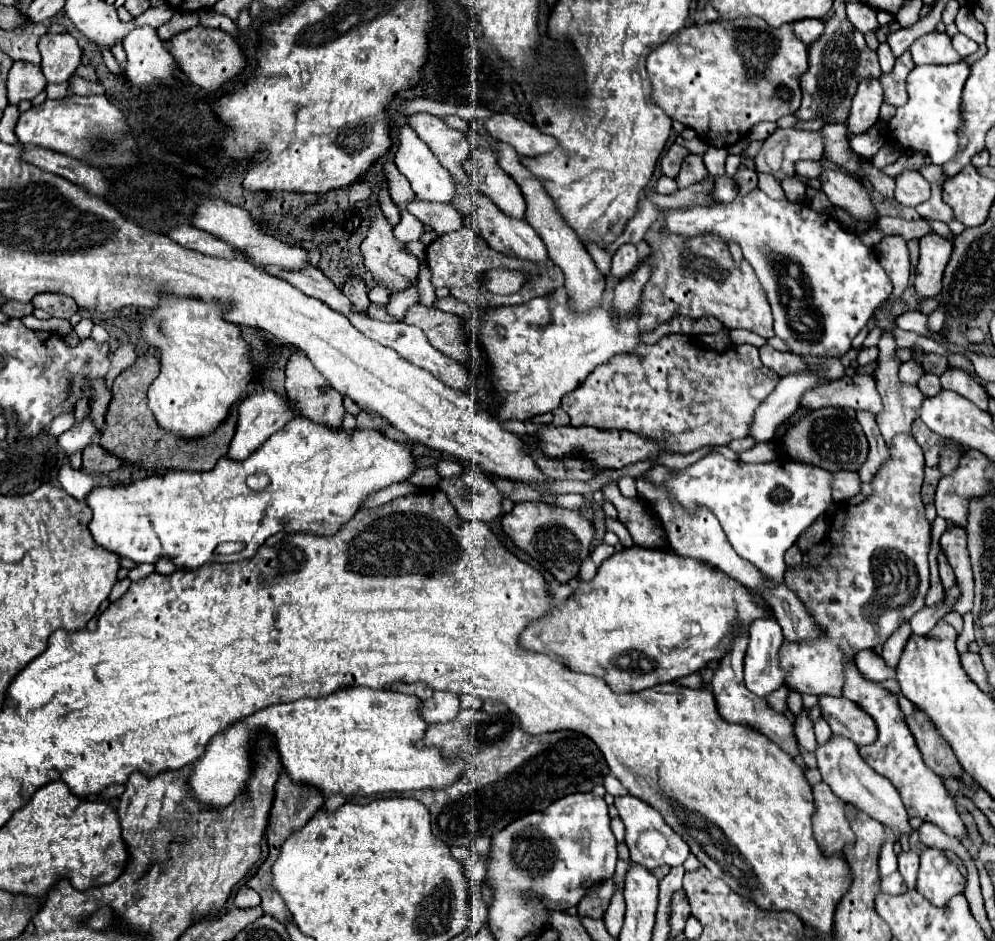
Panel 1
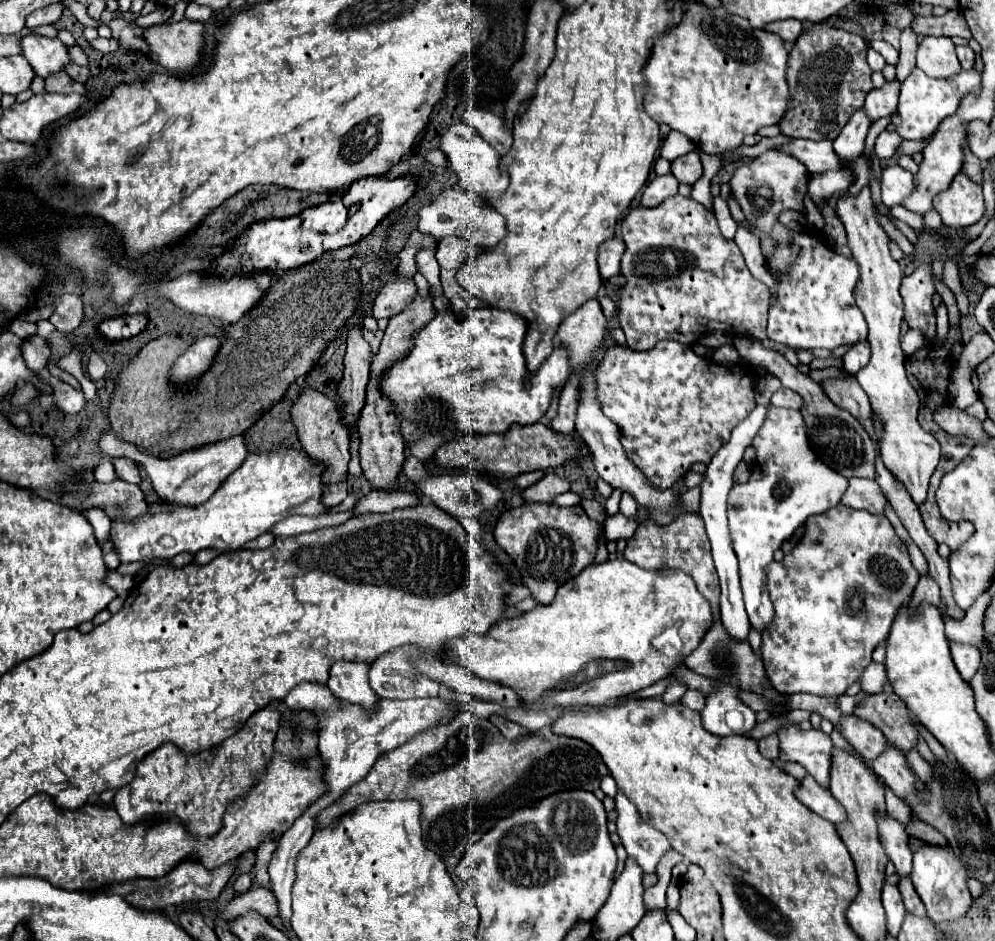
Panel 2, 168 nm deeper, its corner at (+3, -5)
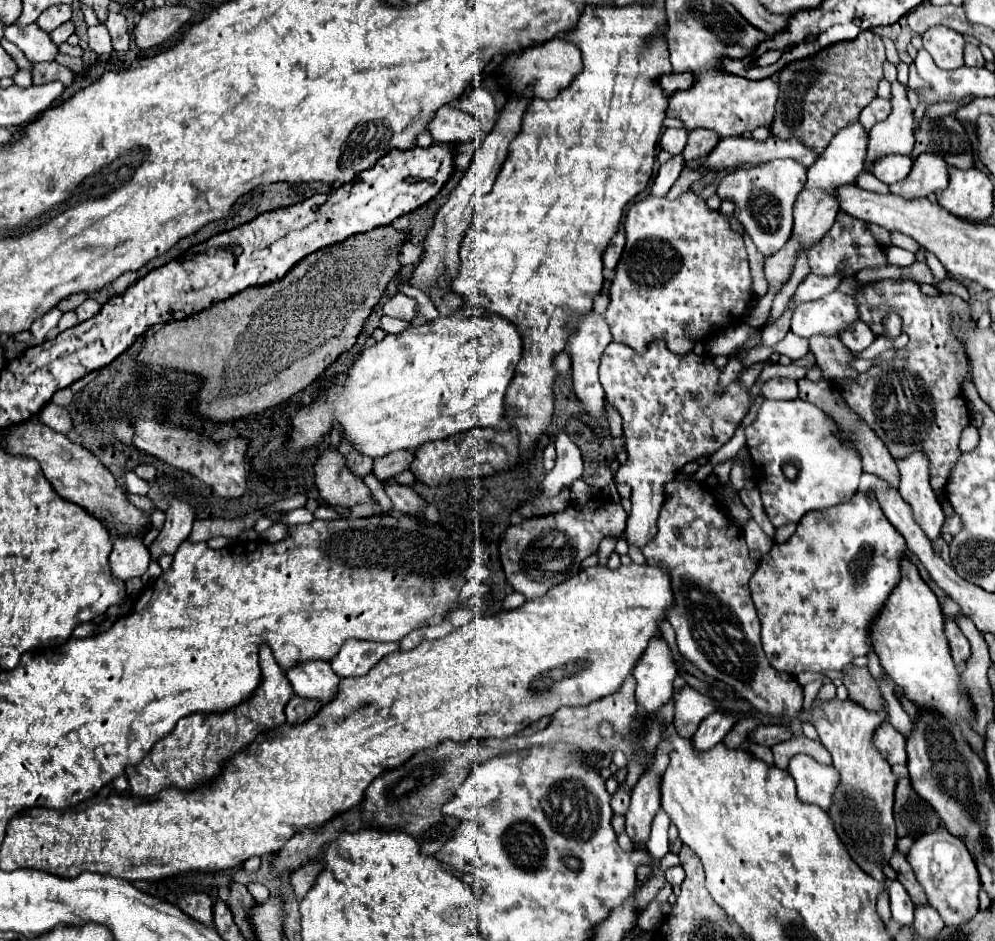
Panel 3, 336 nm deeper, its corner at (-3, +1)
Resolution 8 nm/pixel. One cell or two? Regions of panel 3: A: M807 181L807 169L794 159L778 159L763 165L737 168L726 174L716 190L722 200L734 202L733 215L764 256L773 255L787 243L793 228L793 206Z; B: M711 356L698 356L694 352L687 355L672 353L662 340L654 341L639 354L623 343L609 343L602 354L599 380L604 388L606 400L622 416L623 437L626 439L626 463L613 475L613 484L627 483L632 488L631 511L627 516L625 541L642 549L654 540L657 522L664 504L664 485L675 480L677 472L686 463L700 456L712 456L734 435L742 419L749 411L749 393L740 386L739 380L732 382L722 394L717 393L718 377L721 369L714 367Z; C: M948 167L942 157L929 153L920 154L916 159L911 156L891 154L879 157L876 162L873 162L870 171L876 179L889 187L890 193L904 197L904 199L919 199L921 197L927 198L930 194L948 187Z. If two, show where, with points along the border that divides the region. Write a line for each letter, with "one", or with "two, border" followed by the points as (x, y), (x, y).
A: one
B: one
C: two, border (913, 159), (907, 175), (887, 185)

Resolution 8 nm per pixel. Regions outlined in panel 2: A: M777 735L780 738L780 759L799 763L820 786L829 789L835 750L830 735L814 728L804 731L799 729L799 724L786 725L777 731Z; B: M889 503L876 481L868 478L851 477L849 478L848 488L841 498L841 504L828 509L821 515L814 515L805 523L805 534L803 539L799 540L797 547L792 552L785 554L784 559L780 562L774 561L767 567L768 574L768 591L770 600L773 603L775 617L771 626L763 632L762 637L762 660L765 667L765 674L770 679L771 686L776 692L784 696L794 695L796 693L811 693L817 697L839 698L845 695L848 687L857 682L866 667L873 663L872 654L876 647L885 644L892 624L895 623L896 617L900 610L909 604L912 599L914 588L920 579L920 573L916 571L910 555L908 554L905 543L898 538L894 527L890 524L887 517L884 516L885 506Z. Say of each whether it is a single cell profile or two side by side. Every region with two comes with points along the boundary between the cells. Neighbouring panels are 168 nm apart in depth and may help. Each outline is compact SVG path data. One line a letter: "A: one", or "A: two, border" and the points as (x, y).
A: one
B: two, border (841, 504), (843, 503), (851, 508), (883, 514)

